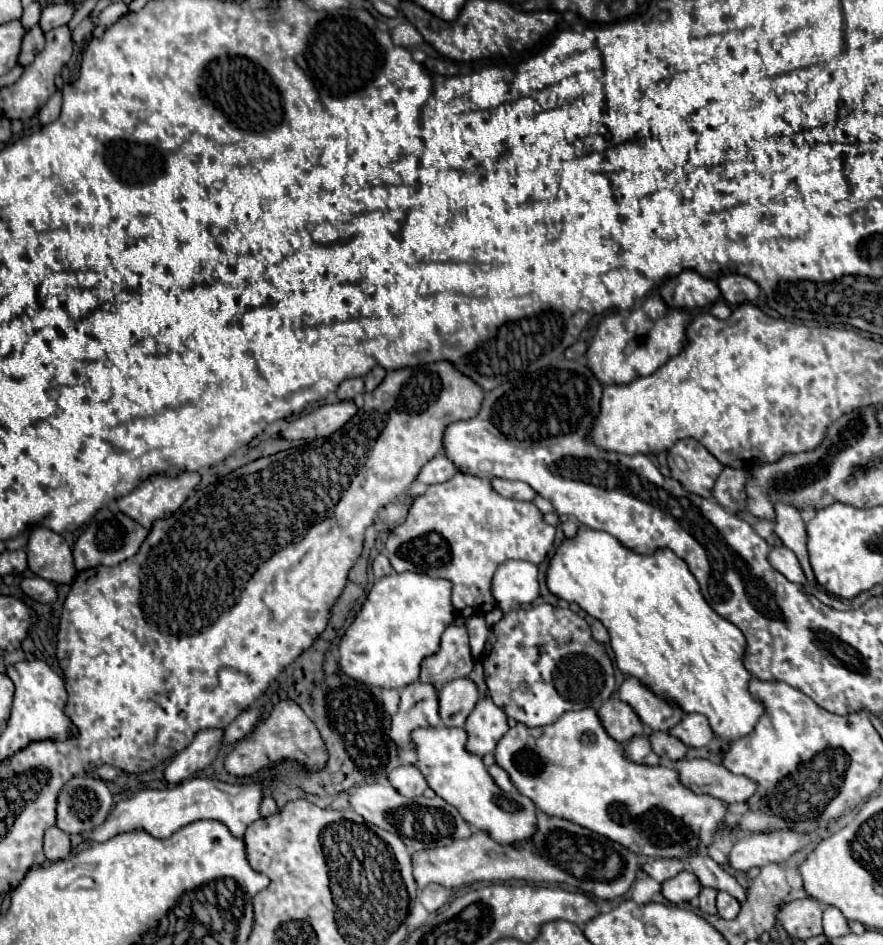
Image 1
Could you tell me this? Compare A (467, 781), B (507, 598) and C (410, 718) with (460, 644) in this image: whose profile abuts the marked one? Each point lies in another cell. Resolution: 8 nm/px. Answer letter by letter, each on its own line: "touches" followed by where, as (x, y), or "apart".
A: apart
B: apart
C: touches (428, 682)

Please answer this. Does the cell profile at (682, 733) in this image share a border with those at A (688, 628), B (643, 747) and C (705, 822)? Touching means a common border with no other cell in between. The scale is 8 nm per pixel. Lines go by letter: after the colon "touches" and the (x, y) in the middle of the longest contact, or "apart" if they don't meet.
A: touches (707, 720)
B: apart
C: apart

